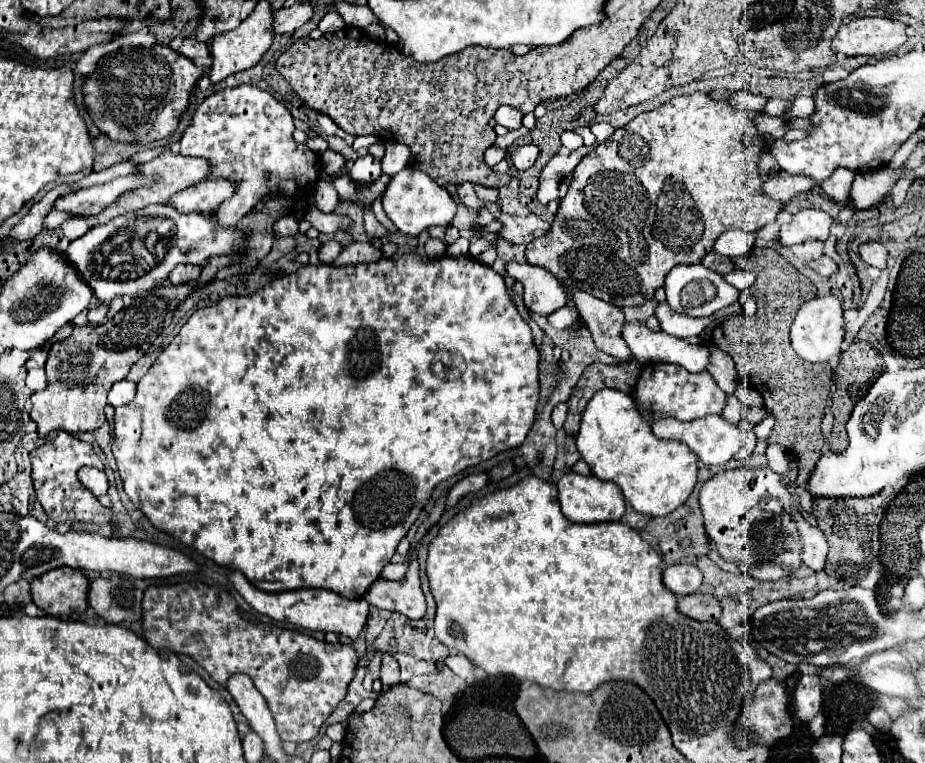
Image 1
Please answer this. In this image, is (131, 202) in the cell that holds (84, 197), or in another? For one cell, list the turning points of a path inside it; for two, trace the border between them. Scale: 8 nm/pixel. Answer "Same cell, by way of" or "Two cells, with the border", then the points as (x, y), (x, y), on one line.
Two cells, with the border (86, 218), (100, 214), (103, 210), (108, 209), (110, 205), (113, 205), (117, 198), (120, 198), (123, 194), (141, 189), (146, 182)

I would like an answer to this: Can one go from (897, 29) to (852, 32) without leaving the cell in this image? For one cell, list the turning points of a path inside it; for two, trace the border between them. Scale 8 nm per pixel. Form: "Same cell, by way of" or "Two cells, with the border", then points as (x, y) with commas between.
Same cell, by way of (874, 32)

